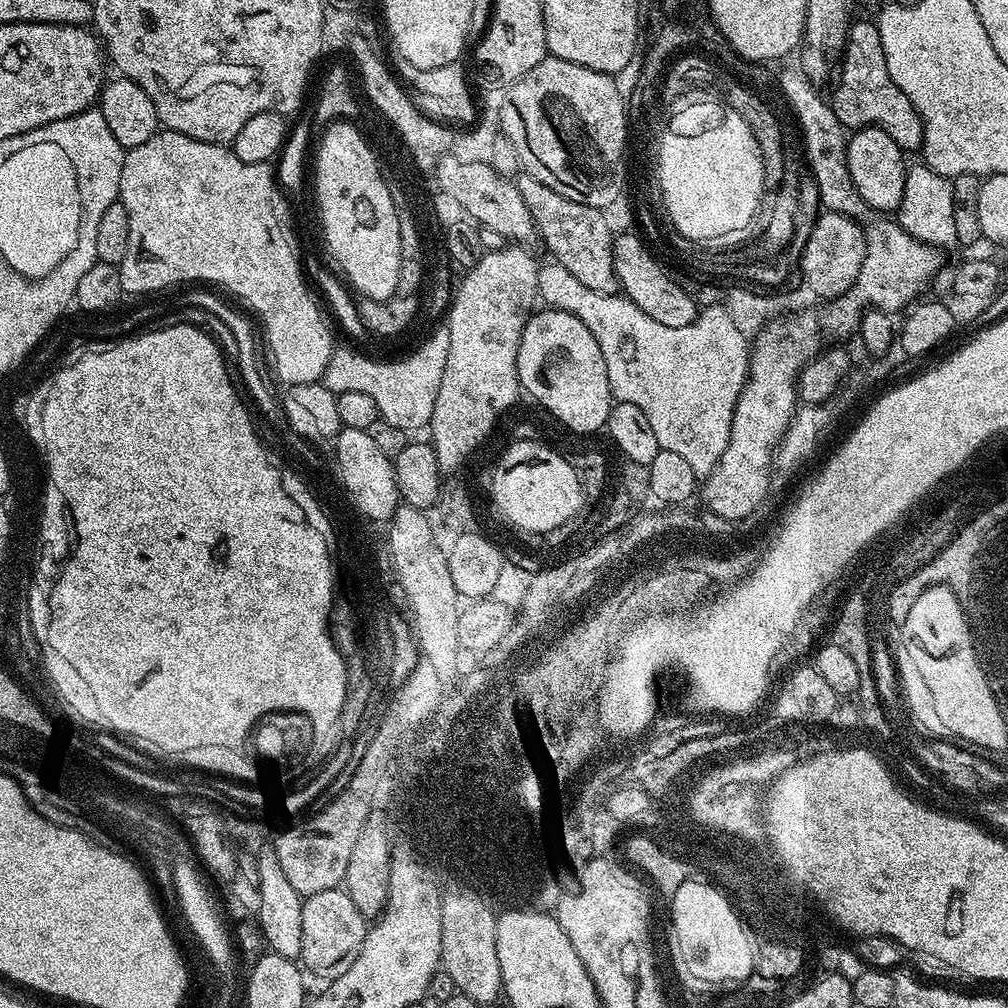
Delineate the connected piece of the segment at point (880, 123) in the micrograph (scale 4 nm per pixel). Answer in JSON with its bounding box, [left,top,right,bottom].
[830,19,924,154]

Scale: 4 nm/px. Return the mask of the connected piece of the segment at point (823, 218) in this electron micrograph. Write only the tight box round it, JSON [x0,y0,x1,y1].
[800,211,865,300]

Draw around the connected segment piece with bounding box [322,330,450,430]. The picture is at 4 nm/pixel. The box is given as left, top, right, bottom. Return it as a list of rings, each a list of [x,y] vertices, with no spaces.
[[[446,330],[433,333],[426,346],[419,349],[419,355],[408,352],[405,360],[371,360],[352,348],[337,347],[333,351],[330,362],[326,366],[322,382],[337,394],[346,390],[359,390],[362,394],[370,394],[378,406],[382,419],[405,430],[420,428],[429,423],[434,410],[434,398],[438,398],[438,386],[442,386],[442,370],[446,370],[446,354],[450,350],[450,334]]]

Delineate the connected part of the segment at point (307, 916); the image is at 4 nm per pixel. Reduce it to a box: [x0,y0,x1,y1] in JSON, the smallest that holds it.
[299,887,368,982]

